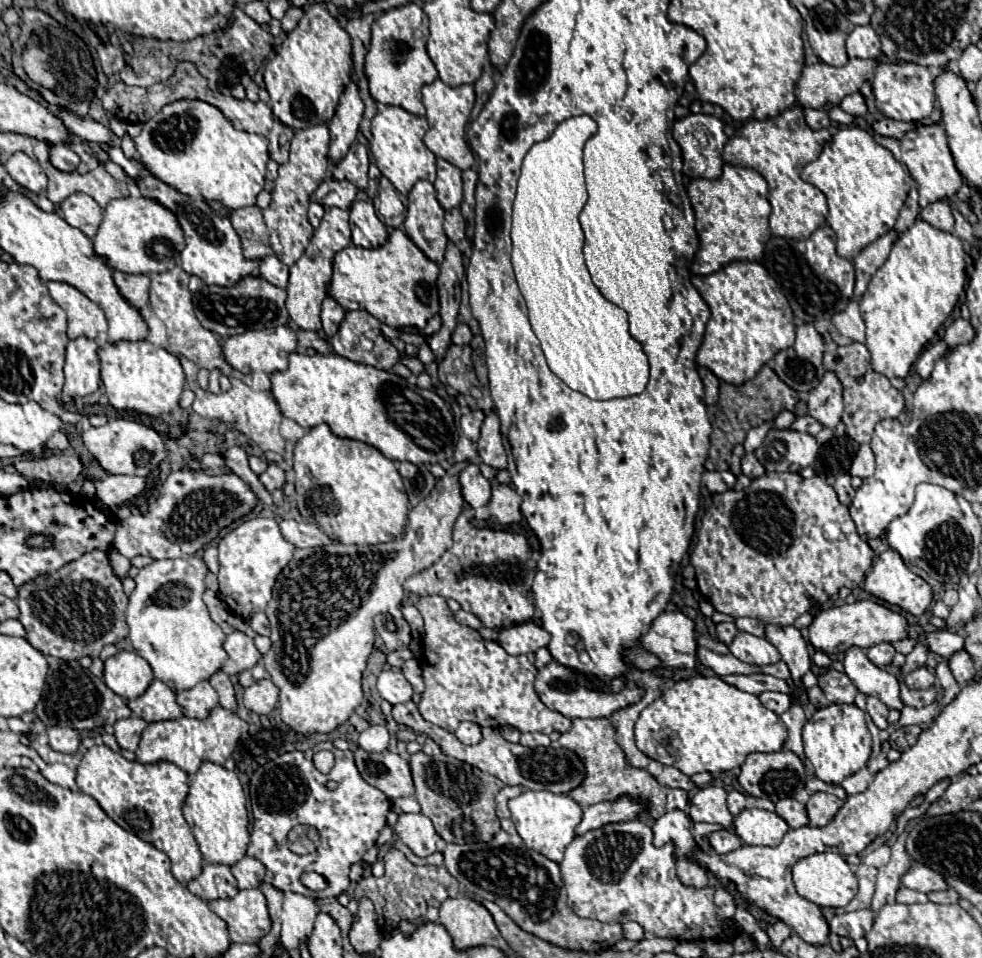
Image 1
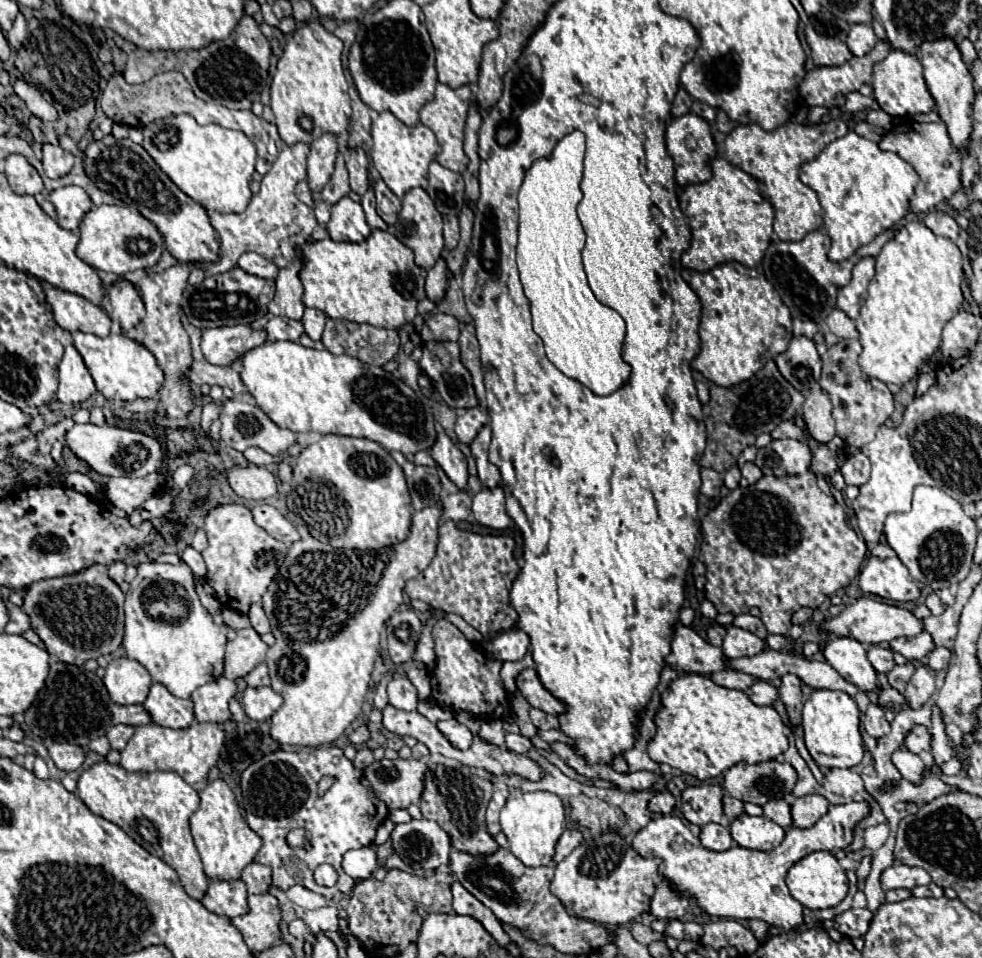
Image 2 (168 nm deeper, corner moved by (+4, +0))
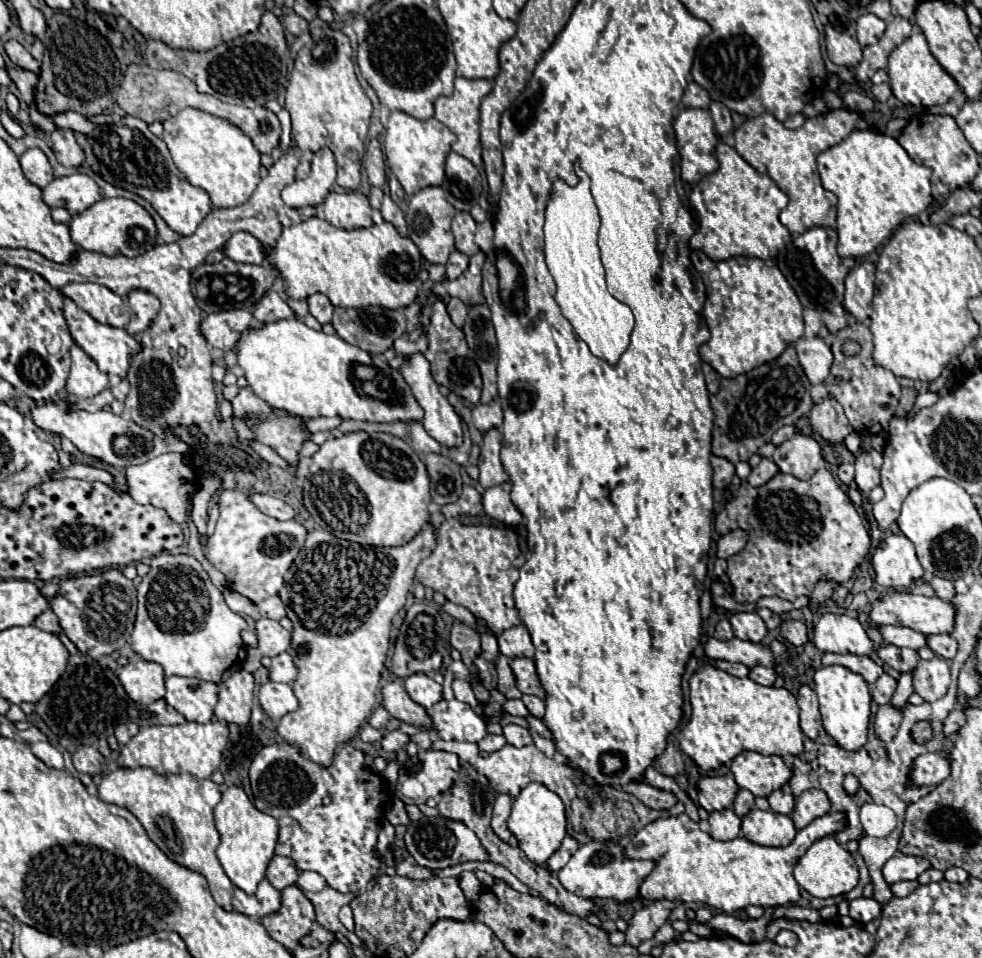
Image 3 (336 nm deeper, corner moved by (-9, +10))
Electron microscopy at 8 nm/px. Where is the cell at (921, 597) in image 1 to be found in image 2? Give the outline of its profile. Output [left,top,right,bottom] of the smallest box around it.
[859,557,921,601]

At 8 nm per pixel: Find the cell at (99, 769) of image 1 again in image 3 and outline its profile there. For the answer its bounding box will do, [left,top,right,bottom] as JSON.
[98,767,234,911]

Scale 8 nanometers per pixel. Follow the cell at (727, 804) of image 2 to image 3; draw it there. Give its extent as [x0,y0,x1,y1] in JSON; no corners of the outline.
[734,789,754,817]

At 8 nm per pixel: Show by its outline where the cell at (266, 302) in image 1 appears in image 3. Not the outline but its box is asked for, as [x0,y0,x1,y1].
[192,257,276,313]

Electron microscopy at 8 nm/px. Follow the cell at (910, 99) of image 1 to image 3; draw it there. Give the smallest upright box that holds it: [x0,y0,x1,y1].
[888,33,958,105]

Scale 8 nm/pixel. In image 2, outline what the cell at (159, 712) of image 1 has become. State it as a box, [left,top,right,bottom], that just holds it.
[143,683,193,729]

